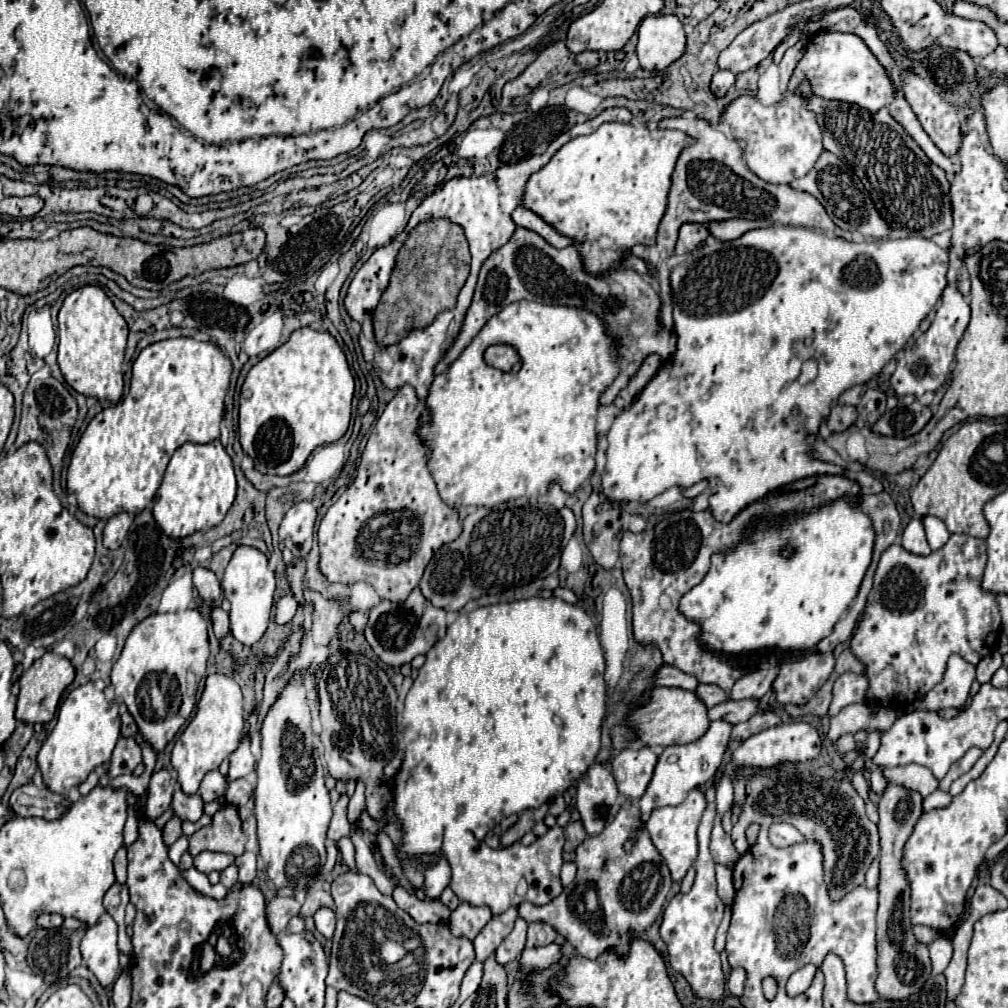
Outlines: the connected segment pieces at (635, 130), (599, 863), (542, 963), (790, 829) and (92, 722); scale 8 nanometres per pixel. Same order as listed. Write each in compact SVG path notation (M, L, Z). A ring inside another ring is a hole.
M603 123L595 133L567 141L545 167L533 173L525 185L521 205L537 213L563 237L573 239L573 245L581 255L583 269L593 277L603 277L611 269L621 267L623 257L633 245L655 245L657 227L667 209L667 195L677 157L691 143L695 143L693 137L675 129Z
M631 801L625 803L621 807L621 811L617 813L617 817L603 829L601 835L587 837L577 849L575 865L577 865L577 877L571 883L571 887L567 887L557 897L557 901L551 901L545 907L529 905L529 903L519 905L519 917L525 919L527 923L543 921L543 923L551 925L557 933L565 935L565 939L583 957L593 959L593 957L599 957L603 951L617 951L617 953L625 955L629 949L631 935L637 937L659 917L661 907L663 907L663 903L671 891L671 885L673 885L671 871L669 871L665 859L661 857L661 853L651 843L645 823L641 821L639 805L631 803ZM627 841L631 841L631 851L625 851Z
M551 943L551 945L545 945L545 947L537 947L537 949L523 949L521 969L525 973L539 971L539 969L549 967L559 957L561 957L561 949L559 949L557 943Z
M773 823L769 825L769 839L775 847L787 847L793 845L793 841L803 841L805 837L791 825L791 823Z
M93 681L75 687L61 703L57 725L53 733L45 739L37 755L37 763L43 773L45 785L55 793L67 793L73 787L81 785L95 767L103 765L111 757L119 735L121 735L119 703L107 701L105 693L99 691L93 685Z

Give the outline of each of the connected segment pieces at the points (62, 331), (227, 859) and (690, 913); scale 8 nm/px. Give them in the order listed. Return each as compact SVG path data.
M85 285L63 301L59 311L59 367L65 381L85 397L117 403L123 395L121 365L127 345L127 323L97 285Z
M203 851L193 859L193 867L197 871L209 875L211 871L223 871L233 861L235 861L235 857L231 854Z
M711 801L707 805L707 811L703 813L703 819L701 819L701 825L697 831L699 857L695 861L695 869L697 869L695 883L689 893L677 893L669 901L669 905L663 913L663 923L659 927L661 939L665 941L667 951L669 951L669 965L687 979L687 983L691 985L691 991L699 999L711 999L711 1001L721 999L721 995L725 991L725 975L721 971L719 953L713 949L715 931L717 931L717 927L723 919L723 911L725 911L725 905L717 895L715 863L709 853L709 837L711 837L711 827L713 827L715 815L717 815L717 805L715 805L715 801Z

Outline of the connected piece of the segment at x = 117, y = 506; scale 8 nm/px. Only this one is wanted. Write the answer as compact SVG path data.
M181 337L145 347L133 363L133 379L127 397L95 415L73 451L67 489L75 493L79 509L103 521L113 517L113 513L121 513L121 509L131 515L141 513L153 501L171 455L183 443L211 443L219 439L219 423L225 413L229 377L231 359L217 343Z

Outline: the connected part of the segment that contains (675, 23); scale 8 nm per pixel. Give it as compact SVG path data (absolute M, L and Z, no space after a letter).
M649 15L639 27L637 57L647 71L661 71L685 53L683 23L675 15Z

